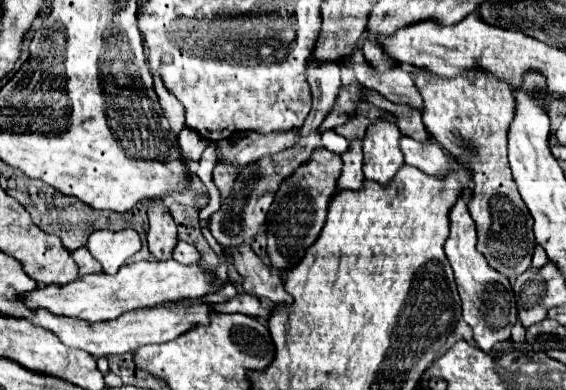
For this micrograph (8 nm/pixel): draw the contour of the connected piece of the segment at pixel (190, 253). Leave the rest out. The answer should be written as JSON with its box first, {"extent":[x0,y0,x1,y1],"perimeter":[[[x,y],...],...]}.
{"extent":[172,242,200,264],"perimeter":[[[178,242],[172,252],[172,258],[180,264],[196,264],[200,262],[200,252],[188,242]]]}

